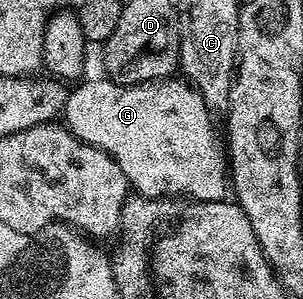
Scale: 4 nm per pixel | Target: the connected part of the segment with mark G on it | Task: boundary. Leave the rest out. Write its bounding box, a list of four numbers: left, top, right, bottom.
[63,79,227,201]

